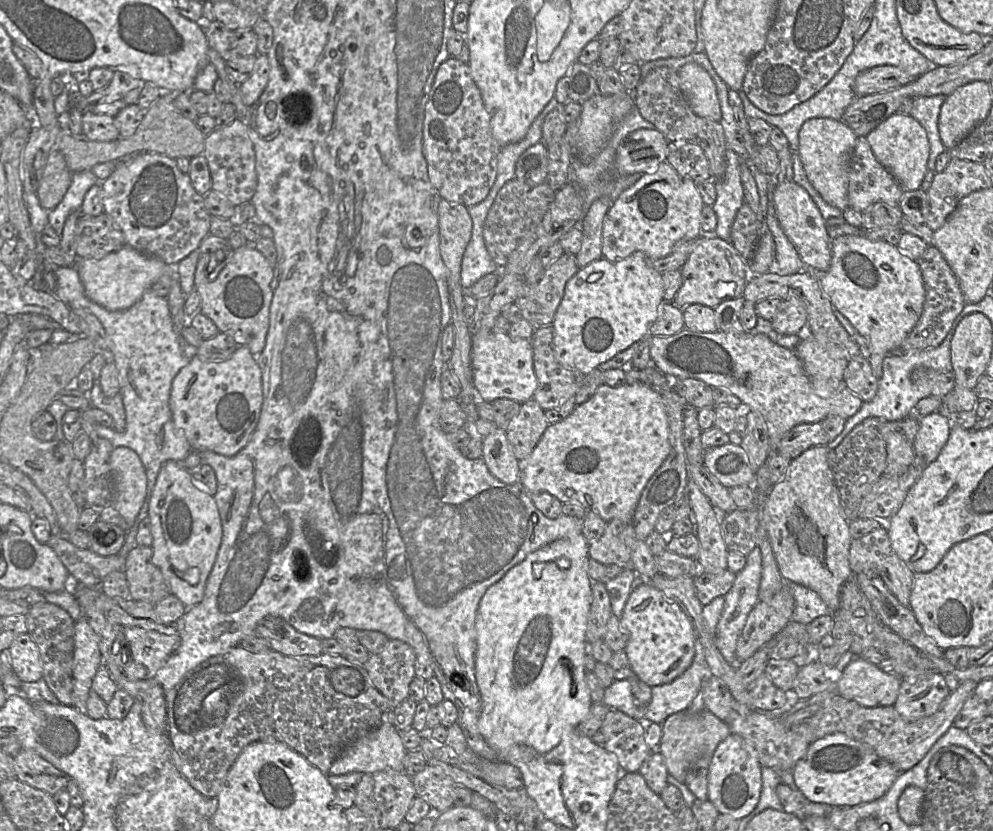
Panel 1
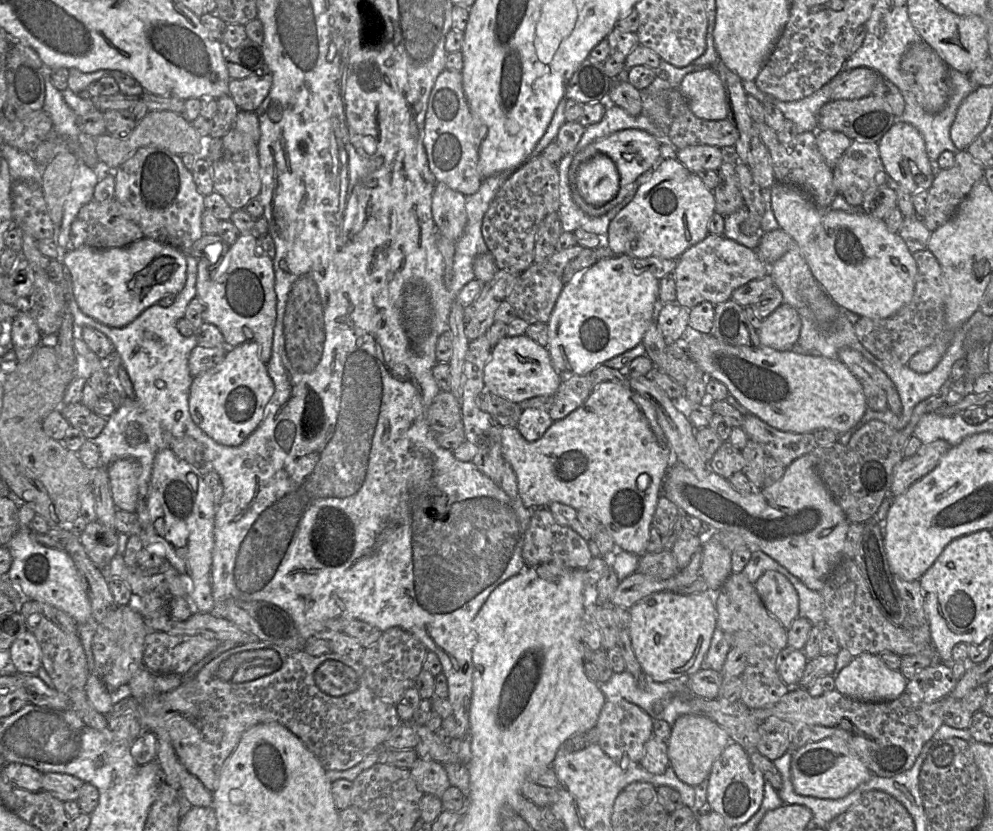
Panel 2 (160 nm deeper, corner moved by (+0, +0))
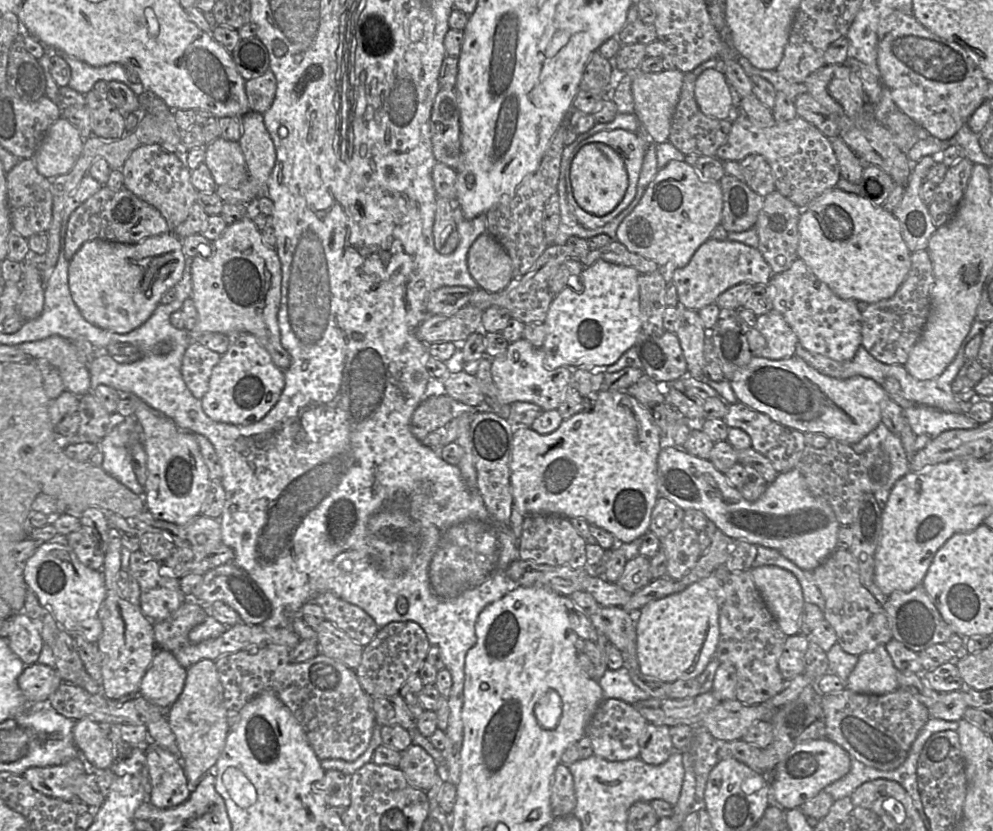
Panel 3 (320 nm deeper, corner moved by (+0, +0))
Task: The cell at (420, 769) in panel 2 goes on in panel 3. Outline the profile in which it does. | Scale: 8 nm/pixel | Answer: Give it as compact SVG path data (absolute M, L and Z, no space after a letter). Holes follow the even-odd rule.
M411 745L401 752L398 768L404 773L408 784L416 789L428 791L438 775L436 761L420 746Z

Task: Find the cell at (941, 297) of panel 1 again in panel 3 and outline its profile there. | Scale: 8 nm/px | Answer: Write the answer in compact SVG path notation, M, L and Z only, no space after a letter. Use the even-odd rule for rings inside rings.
M928 251L913 252L911 254L911 269L896 293L888 299L869 304L866 310L861 313L862 345L875 359L885 364L904 365L906 363L909 353L919 340L928 319L930 313L930 291L933 282L933 267Z

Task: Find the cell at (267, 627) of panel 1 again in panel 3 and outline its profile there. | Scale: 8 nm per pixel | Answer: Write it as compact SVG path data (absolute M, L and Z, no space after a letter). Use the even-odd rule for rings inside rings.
M233 562L225 563L205 573L200 584L193 590L192 596L208 604L223 602L237 612L242 623L248 625L261 625L272 615L273 607L265 593L244 569Z

